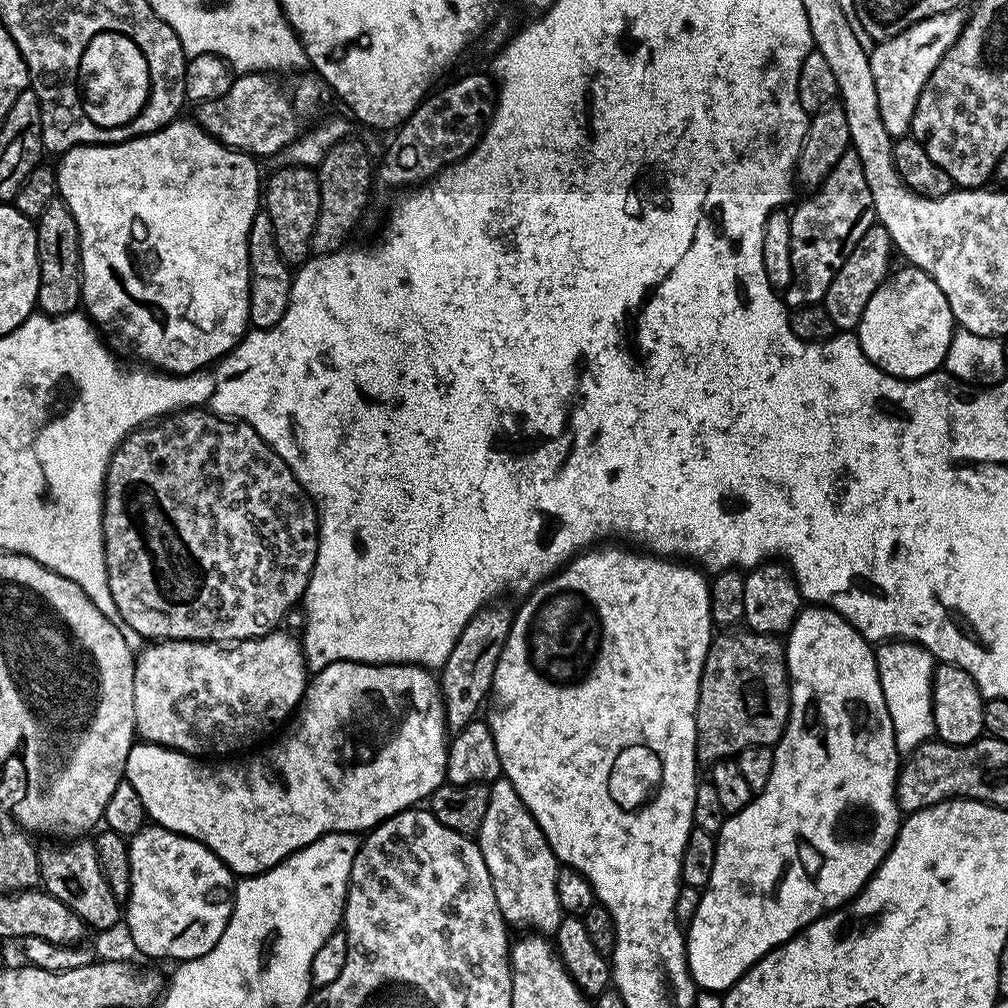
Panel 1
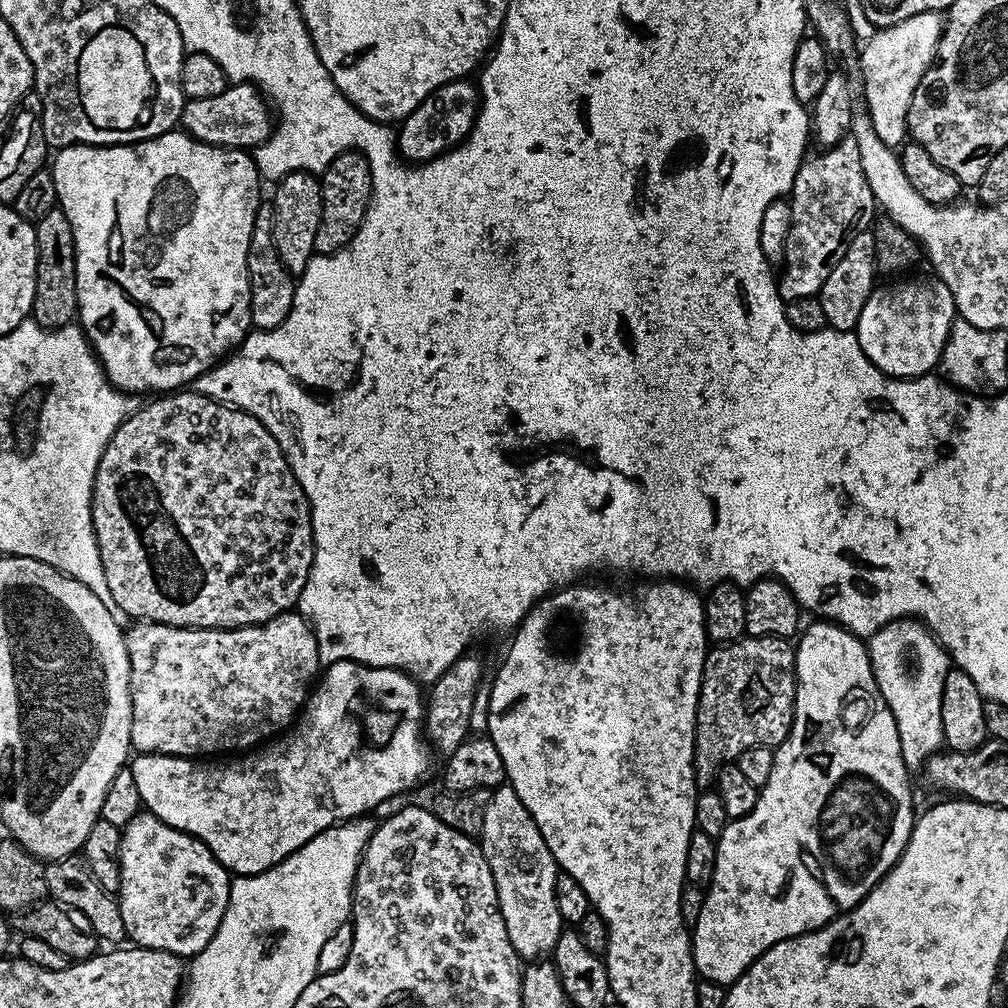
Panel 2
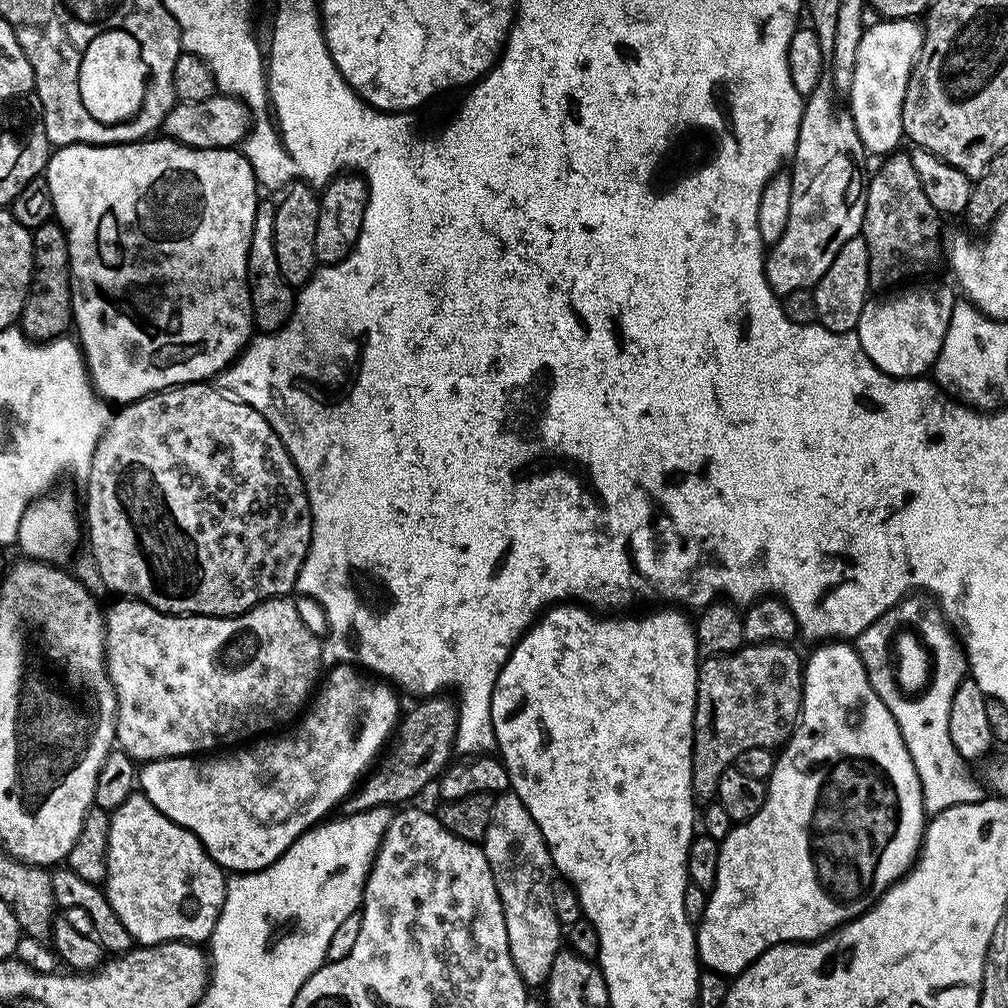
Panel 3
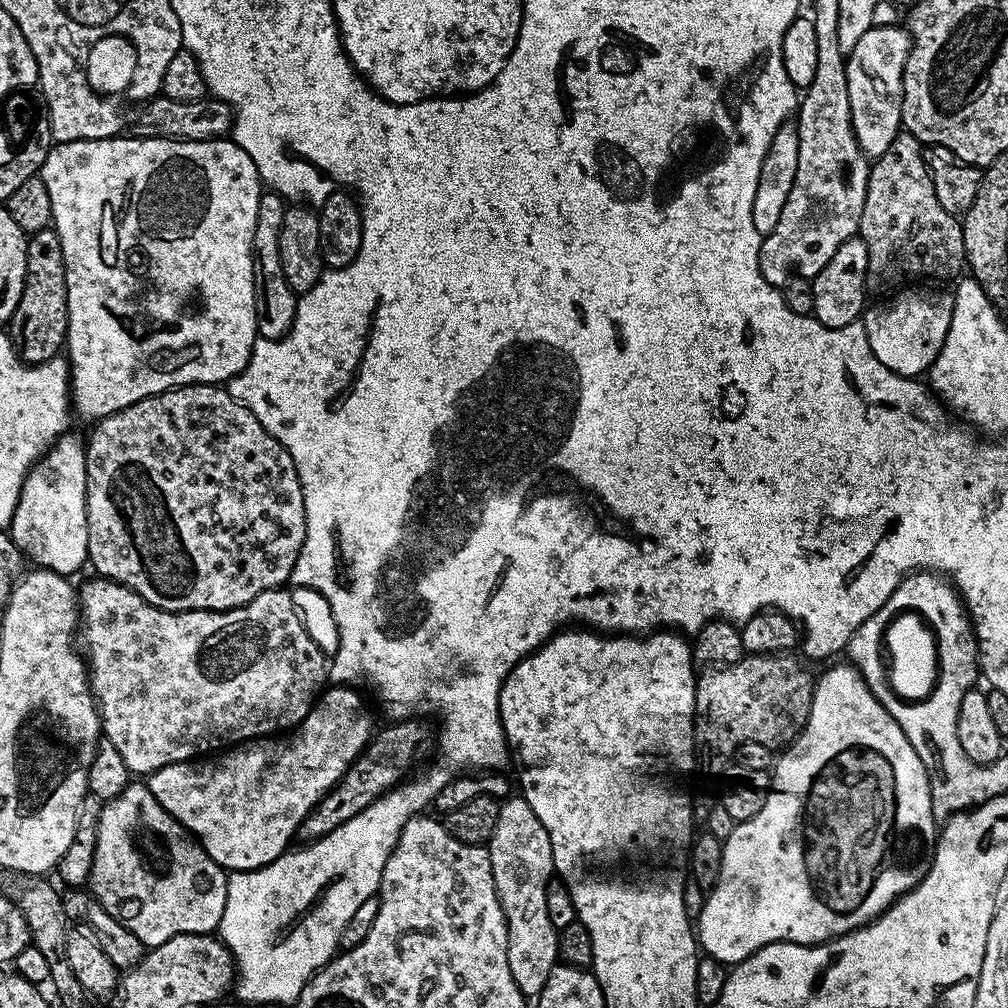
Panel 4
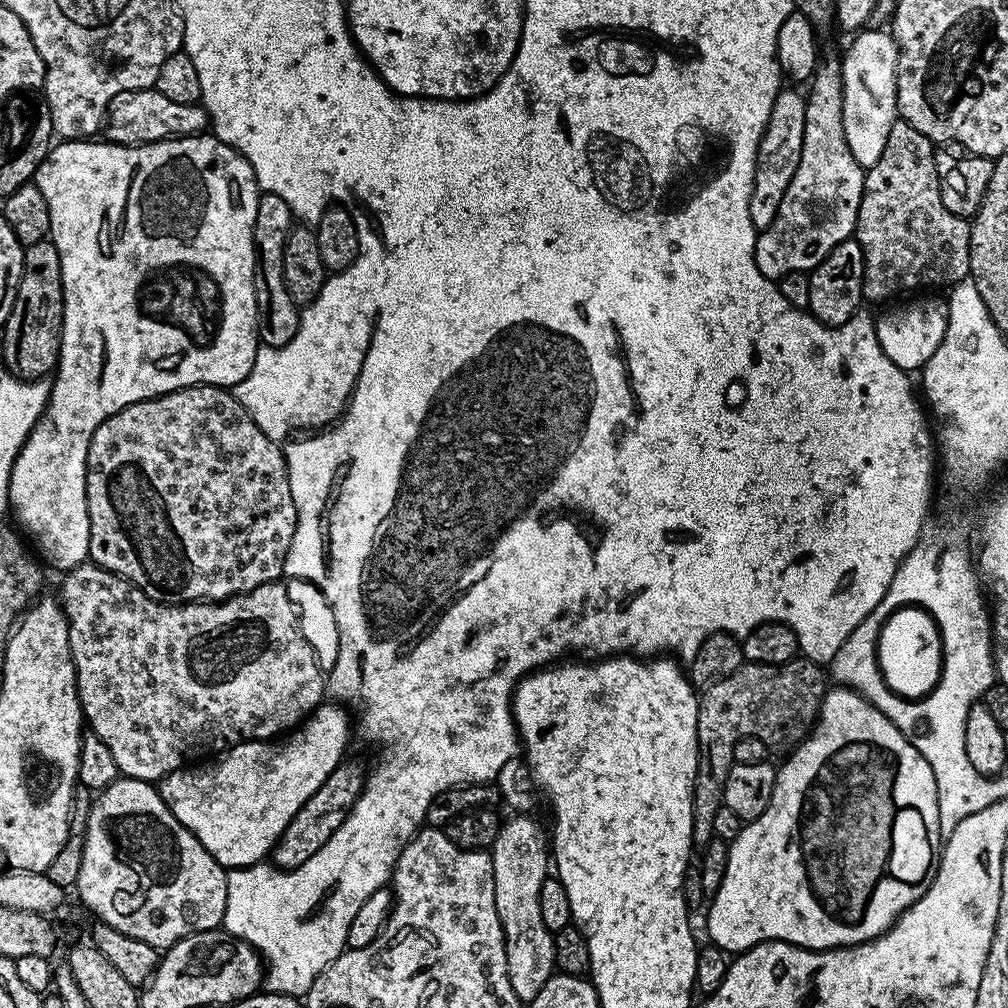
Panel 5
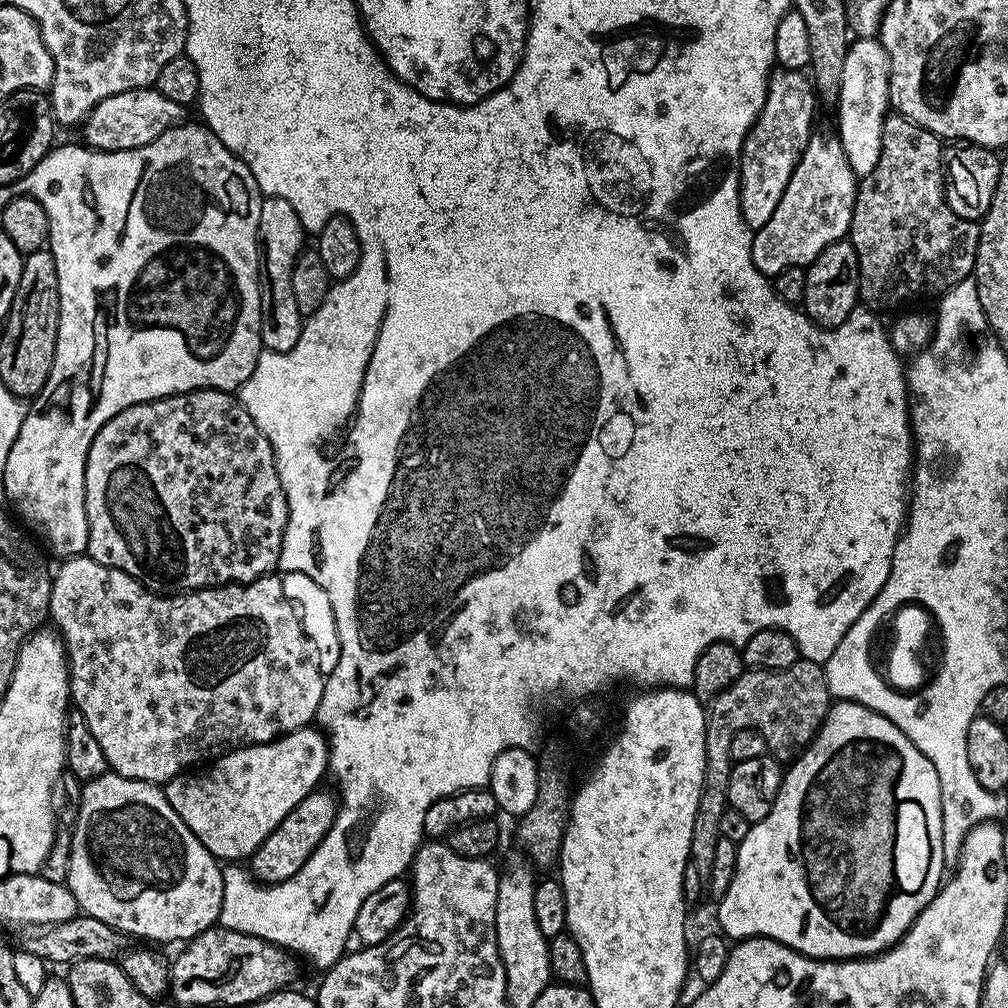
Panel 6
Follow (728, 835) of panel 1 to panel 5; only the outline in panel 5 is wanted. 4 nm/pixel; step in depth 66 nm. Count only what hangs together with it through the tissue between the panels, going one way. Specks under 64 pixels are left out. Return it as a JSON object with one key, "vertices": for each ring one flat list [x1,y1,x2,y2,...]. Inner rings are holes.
{"vertices":[[836,686,825,691,824,701,815,725,806,739,787,753,788,760,779,765,774,782,774,794,770,794,770,806,762,810,756,820,749,820,738,838,728,846,728,861,722,886,711,893,708,908,708,937,711,943,723,948,729,954,739,954,746,949,769,940,785,940,787,944,796,944,800,948,823,950,826,948,849,948,855,944,865,944,879,938,888,931,897,918,918,898,930,890,940,865,942,837,938,822,938,790,934,782,934,770,930,770,930,762,918,754,918,750,910,741,882,714,869,700,859,692,847,687]]}

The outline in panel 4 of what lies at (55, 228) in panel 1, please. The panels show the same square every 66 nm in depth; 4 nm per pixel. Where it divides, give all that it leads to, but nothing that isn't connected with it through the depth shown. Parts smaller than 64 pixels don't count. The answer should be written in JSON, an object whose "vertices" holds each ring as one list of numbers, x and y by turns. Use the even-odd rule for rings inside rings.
{"vertices":[[49,226,28,236,26,250,26,279,22,298,12,319,6,325,12,339,12,349,25,364,41,364,61,355,68,339,68,295,66,294,66,266,62,258,62,242,55,227]]}

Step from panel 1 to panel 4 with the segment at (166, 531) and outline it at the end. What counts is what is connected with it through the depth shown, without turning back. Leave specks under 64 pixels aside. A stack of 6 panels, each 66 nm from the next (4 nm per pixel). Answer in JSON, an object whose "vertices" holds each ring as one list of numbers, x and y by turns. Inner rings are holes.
{"vertices":[[183,384,159,396,147,396,114,414,103,417,95,425,92,437,86,440,84,461,86,462,86,522,88,523,88,564,96,567,97,577,113,580,134,590,146,602,167,612,225,612,238,606,246,606,258,594,266,590,284,588,292,579,294,562,302,550,306,538,306,506,298,470,294,458,254,418,244,404,229,394,227,387,214,384]]}

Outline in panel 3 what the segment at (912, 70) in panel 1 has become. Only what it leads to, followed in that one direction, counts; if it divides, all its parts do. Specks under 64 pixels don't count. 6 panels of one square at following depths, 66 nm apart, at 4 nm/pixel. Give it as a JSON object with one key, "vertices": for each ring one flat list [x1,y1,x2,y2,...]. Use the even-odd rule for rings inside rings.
{"vertices":[[883,18,869,23,862,34,862,42,858,42,858,58,854,62,854,82,852,89,846,94,846,104,852,113,852,121,858,130,858,138,864,144,865,153,884,152,891,154,901,147,900,140,905,139,902,126,902,106,906,98,908,83,912,77,912,67,920,57,924,45,924,29,915,19,885,20]]}

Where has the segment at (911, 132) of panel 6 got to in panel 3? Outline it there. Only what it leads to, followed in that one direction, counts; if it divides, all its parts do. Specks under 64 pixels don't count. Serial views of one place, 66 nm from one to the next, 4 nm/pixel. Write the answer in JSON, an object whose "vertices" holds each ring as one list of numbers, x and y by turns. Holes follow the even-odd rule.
{"vertices":[[897,150,893,153,891,153,891,155,889,155,887,157,887,159,885,159,885,160,888,160,888,161,886,161,885,164,881,166,880,170,876,174,876,177,874,177,873,180,871,177,871,179,869,179,867,181,868,197,866,199,864,199,864,226,862,229,862,235,864,237,864,241,866,242,866,250,870,250,870,270,868,271,868,287,869,287,869,289,872,289,872,290,876,290,876,288,888,288,888,287,889,287,888,289,891,289,893,286,896,286,896,285,891,286,891,284,896,284,899,282,899,280,906,279,907,276,916,276,919,274,919,272,928,272,931,270,932,267,935,266,936,263,939,262,939,260,940,260,940,263,942,260,942,236,941,236,941,240,940,240,940,220,941,220,941,217,937,214,937,212,935,212,933,210,933,208,930,206,930,202,926,198,926,194,923,192,922,189,920,189,920,182,918,180,918,170,914,170,914,162,912,161,911,155,909,155,909,153,907,151,904,152,904,150]]}

